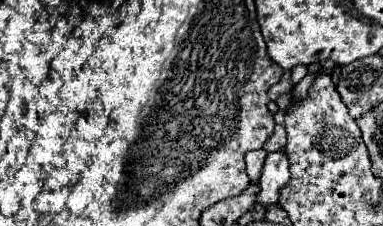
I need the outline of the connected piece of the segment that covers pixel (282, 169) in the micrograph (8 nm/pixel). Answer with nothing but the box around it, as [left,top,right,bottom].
[256,152,290,206]

